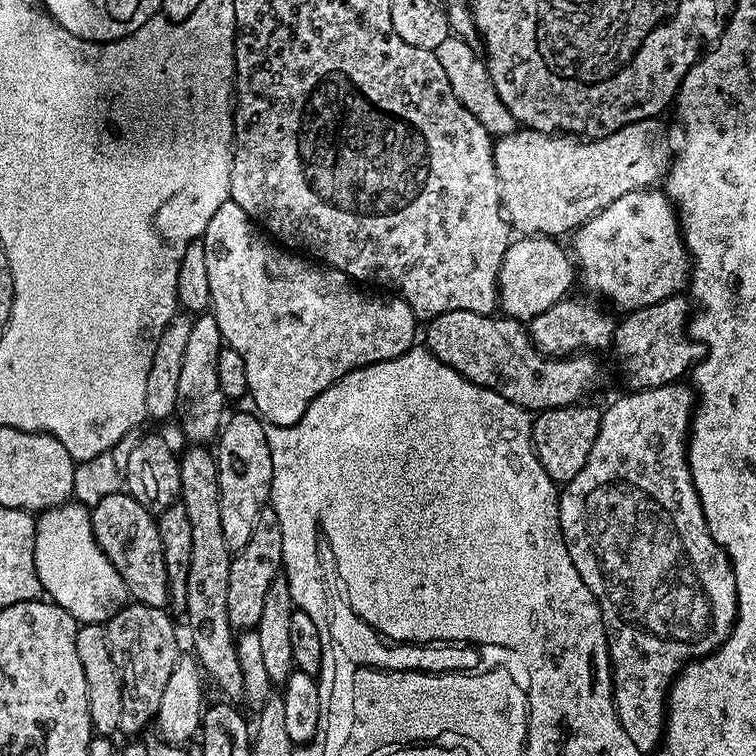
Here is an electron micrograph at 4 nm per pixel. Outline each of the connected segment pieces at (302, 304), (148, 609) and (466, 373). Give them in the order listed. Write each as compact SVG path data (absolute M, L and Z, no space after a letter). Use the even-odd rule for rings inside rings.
M231 199L222 202L222 206L218 206L214 218L210 218L210 226L206 226L202 239L206 250L206 275L210 278L210 298L212 299L210 312L211 315L216 317L223 343L229 348L238 350L238 354L242 354L242 362L246 362L248 396L250 400L256 403L257 409L255 408L255 411L261 420L278 426L297 424L302 418L302 414L306 414L306 410L314 397L322 394L322 390L326 390L335 380L342 379L347 372L351 372L354 368L364 368L367 364L393 360L394 357L401 356L413 347L415 340L412 339L416 336L418 317L407 302L399 298L383 300L380 296L367 296L366 293L359 292L359 290L364 290L361 290L353 281L349 280L346 274L342 274L335 269L325 268L325 265L313 262L295 251L285 250L279 243L269 239L248 217L246 210L242 210L242 206L238 206Z
M129 602L118 610L116 616L108 619L108 645L114 666L120 671L120 685L124 695L120 732L128 735L128 738L139 737L136 735L148 723L151 725L155 721L162 690L174 671L176 661L182 656L171 618L164 608Z
M450 310L446 314L438 314L437 316L431 317L427 321L428 324L428 341L426 341L426 347L429 352L432 353L434 358L438 358L446 366L450 366L458 374L462 374L472 384L477 384L480 388L489 388L491 392L498 393L502 398L506 398L510 402L514 402L520 408L528 409L529 413L539 414L546 408L566 408L575 405L583 398L587 392L592 392L596 388L596 383L600 380L600 368L596 365L597 357L592 354L573 354L567 358L549 358L544 353L539 352L534 345L532 340L528 336L527 327L521 321L513 320L512 317L503 314L489 314L483 316L482 314L474 314L470 310Z

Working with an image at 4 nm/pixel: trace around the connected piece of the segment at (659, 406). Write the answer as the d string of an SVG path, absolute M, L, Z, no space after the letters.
M677 382L664 384L660 388L642 388L629 391L629 396L620 396L607 409L603 409L600 417L598 438L594 438L594 446L590 446L590 458L574 478L563 485L560 492L560 529L564 535L566 550L570 550L570 562L574 562L574 570L590 586L590 594L598 602L602 610L602 622L608 639L608 658L612 661L612 697L616 703L618 722L622 722L622 730L634 746L638 746L641 754L655 753L664 738L664 726L668 711L668 689L672 687L676 675L684 665L699 660L701 656L709 656L711 652L721 648L726 638L732 633L732 625L736 623L736 579L730 558L714 542L708 532L708 523L688 469L688 438L690 435L690 417L694 412L694 392L687 383Z

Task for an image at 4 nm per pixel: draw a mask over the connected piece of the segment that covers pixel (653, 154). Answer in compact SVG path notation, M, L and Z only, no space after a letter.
M660 118L639 120L599 138L535 132L532 128L525 127L499 137L493 143L492 157L496 176L500 180L500 203L509 225L525 236L560 238L563 232L575 233L581 224L610 206L610 202L622 198L622 194L648 190L659 185L670 163L670 140L668 144L662 121Z

